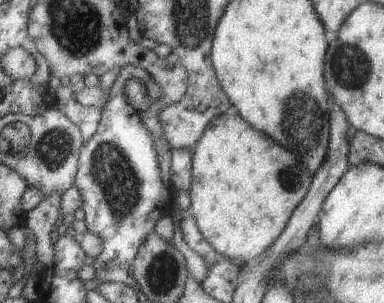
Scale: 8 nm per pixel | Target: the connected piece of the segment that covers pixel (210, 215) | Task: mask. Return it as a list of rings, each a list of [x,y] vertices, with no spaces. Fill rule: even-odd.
[[[234,110],[213,118],[207,124],[203,136],[192,150],[192,170],[189,213],[194,216],[197,228],[209,246],[242,267],[252,265],[265,256],[307,195],[314,178],[291,150],[269,140],[269,136],[252,128]]]

